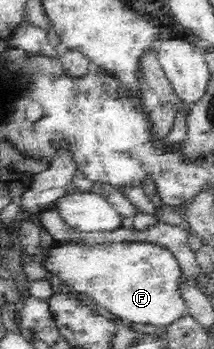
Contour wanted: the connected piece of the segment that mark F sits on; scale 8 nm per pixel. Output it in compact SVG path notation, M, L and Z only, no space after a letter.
M55 241L50 250L42 250L36 257L75 294L90 296L92 302L127 324L136 322L167 328L189 314L189 306L182 296L181 264L165 246L126 241L80 246Z

